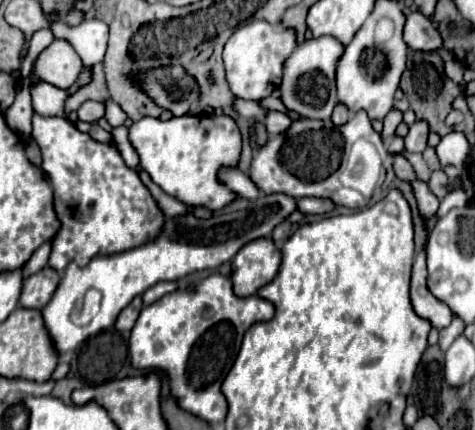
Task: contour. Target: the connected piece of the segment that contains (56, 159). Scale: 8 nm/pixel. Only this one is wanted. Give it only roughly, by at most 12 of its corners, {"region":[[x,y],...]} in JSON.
{"region":[[32,119],[60,221],[48,259],[124,253],[166,215],[112,143]]}

